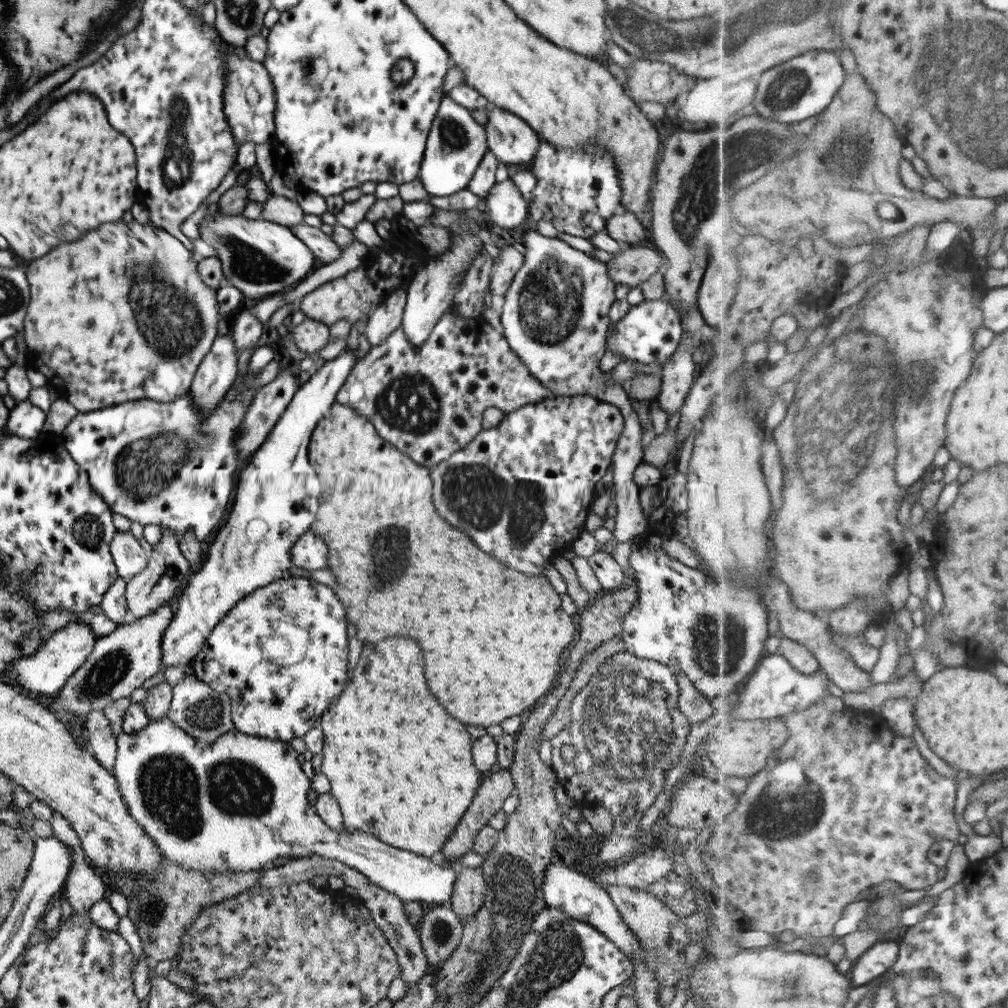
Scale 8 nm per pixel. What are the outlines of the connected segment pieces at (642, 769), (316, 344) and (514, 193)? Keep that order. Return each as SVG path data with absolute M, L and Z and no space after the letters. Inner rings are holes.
M619 636L600 645L608 647L609 657L572 699L569 726L548 740L551 745L550 768L555 772L556 781L576 804L603 804L613 819L611 832L621 837L633 837L639 833L643 813L663 789L666 772L677 763L690 725L678 710L679 687L672 668L629 654L623 649ZM562 744L574 746L572 762L565 762L560 757ZM625 801L635 802L637 813L624 824L619 812Z
M305 317L299 324L293 326L291 338L299 352L307 357L317 358L319 350L327 344L329 338L328 326L317 320Z
M511 178L495 182L482 198L481 208L488 225L513 229L525 220L527 204Z

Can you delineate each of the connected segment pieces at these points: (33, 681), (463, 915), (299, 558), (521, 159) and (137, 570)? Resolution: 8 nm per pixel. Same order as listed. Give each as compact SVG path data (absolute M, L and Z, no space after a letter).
M69 622L69 624L51 633L34 654L17 658L13 663L9 663L9 669L3 673L3 676L9 678L10 682L14 684L14 688L19 692L25 690L29 694L39 694L40 699L47 696L51 697L64 686L69 676L91 653L93 644L97 639L92 631L84 623Z
M480 867L457 869L448 906L461 924L473 919L473 913L477 912L484 902L485 888L488 888L488 885L483 879Z
M310 530L304 532L289 549L291 564L306 571L319 570L327 564L325 542Z
M487 105L488 122L484 125L487 150L491 152L498 163L505 165L531 164L537 155L538 135L521 118L500 110L495 106Z
M130 531L115 532L109 543L109 552L116 568L116 576L125 581L140 574L147 564L147 552Z

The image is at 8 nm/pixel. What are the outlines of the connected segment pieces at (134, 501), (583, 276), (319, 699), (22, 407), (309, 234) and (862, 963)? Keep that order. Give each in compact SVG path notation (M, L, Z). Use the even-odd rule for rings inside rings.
M262 341L256 345L249 357L249 363L246 365L246 376L236 376L229 391L225 392L223 399L217 403L217 407L211 410L211 413L203 419L199 419L197 411L193 409L193 403L191 403L191 395L189 392L175 397L175 400L171 402L155 402L154 400L149 400L147 398L141 400L131 400L129 402L123 402L121 404L111 404L109 408L101 408L101 410L93 410L91 412L77 413L71 420L67 423L65 428L62 430L62 436L64 437L64 448L71 456L71 460L77 464L79 468L82 468L87 476L91 488L95 491L95 494L107 504L109 510L114 514L121 514L125 518L129 518L131 522L139 522L141 526L145 524L155 524L159 526L161 530L169 530L177 541L183 536L183 534L193 534L195 540L198 540L200 543L204 541L209 541L214 535L215 532L220 528L224 522L226 516L227 504L229 504L229 498L231 498L231 492L233 488L235 489L235 474L243 468L246 464L246 460L250 458L243 459L243 457L237 455L237 449L235 449L235 434L237 434L237 426L241 424L251 400L253 400L253 394L257 392L258 388L247 387L247 382L249 382L250 375L257 375L263 368L265 364L271 359L275 358L275 352L273 351L272 346L266 346Z
M535 232L523 234L522 245L525 247L523 264L515 272L509 288L503 294L503 305L499 315L499 324L503 330L502 335L511 351L525 364L529 375L538 380L548 391L555 393L555 396L571 396L587 394L607 401L615 405L622 414L624 421L623 430L611 458L611 471L613 484L612 494L616 506L614 517L614 529L612 536L617 542L625 542L629 538L636 537L647 529L648 517L641 512L638 493L639 486L632 481L635 467L643 462L642 457L642 434L639 426L639 418L629 404L628 395L623 390L624 386L617 384L610 376L610 372L598 370L599 359L605 352L605 335L609 324L608 312L611 303L615 300L615 284L607 276L607 264L598 261L591 256L576 250L556 238L545 238Z
M286 575L273 583L267 584L265 587L258 587L256 591L239 600L211 629L211 633L207 636L203 647L187 665L191 668L191 672L197 680L201 680L213 690L227 695L230 702L230 718L233 728L247 734L247 736L289 742L292 738L303 736L309 729L317 726L320 717L328 709L333 697L341 694L341 691L345 688L346 664L348 662L347 624L344 609L329 587L313 581L310 577L290 577Z
M25 399L12 407L7 416L5 433L22 439L35 439L45 420L46 412Z
M301 223L291 226L289 230L294 238L297 238L311 250L311 254L315 256L317 262L326 264L339 258L341 254L340 246L333 243L331 238L322 234L319 229Z
M881 941L875 943L855 963L851 974L853 986L863 987L871 982L884 981L885 974L899 960L900 952L899 942Z

